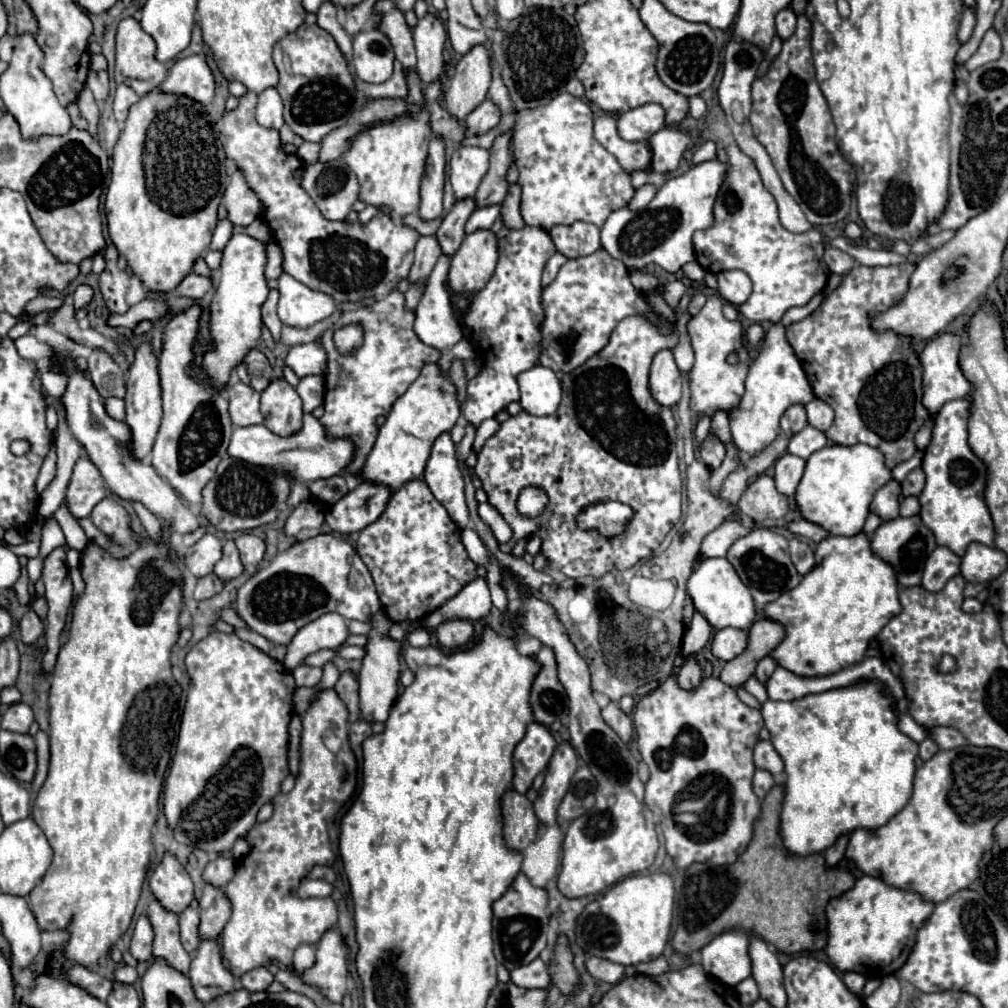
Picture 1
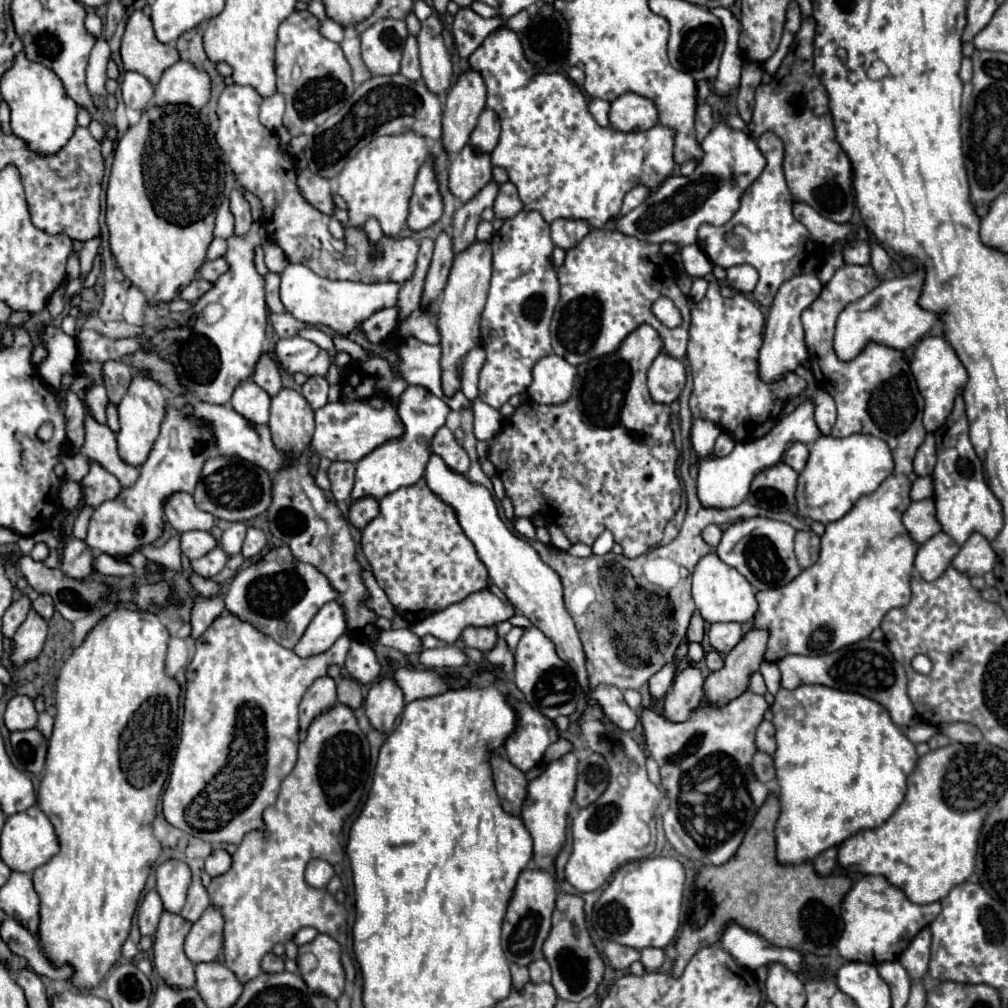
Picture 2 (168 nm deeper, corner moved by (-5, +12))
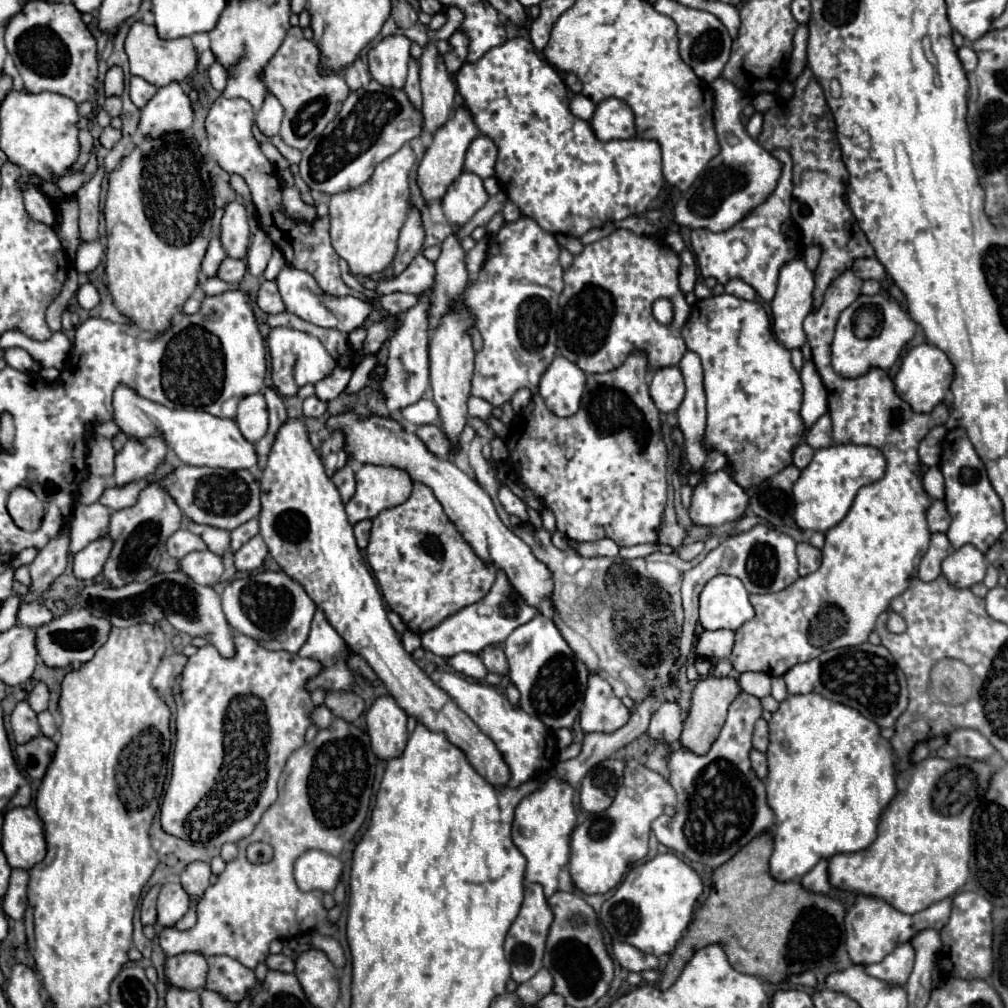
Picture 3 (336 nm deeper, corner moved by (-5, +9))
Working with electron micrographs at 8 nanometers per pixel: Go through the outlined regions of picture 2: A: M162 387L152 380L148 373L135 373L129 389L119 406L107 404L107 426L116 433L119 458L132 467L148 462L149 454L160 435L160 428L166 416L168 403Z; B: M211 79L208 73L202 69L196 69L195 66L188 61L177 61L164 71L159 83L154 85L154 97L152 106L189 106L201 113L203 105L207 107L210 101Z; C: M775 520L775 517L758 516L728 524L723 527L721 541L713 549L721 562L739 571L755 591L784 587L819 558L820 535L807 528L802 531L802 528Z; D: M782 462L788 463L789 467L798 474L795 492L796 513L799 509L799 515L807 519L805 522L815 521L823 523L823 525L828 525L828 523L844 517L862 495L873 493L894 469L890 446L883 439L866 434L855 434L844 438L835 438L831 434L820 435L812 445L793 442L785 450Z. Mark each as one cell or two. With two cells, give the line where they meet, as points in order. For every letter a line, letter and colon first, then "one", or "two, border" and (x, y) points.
A: two, border (117, 407), (119, 424), (117, 434)
B: one
C: two, border (797, 528), (794, 534), (793, 551), (801, 569)
D: two, border (809, 445), (806, 462), (798, 474)

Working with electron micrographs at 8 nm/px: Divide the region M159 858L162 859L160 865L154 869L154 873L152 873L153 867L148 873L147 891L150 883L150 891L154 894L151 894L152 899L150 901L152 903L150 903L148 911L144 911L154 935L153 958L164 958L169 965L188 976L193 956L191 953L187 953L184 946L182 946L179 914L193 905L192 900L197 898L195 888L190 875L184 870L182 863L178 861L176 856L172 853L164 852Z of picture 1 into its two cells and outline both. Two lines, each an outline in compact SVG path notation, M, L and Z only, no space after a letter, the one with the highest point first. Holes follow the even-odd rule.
M164 852L159 858L162 859L160 865L154 869L154 873L153 867L148 873L147 891L150 883L150 891L154 893L151 897L158 899L169 911L180 914L197 898L194 884L182 863L172 853Z
M152 898L150 899L150 901L152 903L150 903L148 911L144 911L144 914L145 916L147 916L153 930L153 958L164 958L169 965L172 965L172 967L178 969L178 971L188 976L193 956L191 955L191 953L187 953L184 949L184 946L182 946L179 929L179 914L176 914L173 911L169 911L168 909L166 909L166 907L161 905L158 899Z

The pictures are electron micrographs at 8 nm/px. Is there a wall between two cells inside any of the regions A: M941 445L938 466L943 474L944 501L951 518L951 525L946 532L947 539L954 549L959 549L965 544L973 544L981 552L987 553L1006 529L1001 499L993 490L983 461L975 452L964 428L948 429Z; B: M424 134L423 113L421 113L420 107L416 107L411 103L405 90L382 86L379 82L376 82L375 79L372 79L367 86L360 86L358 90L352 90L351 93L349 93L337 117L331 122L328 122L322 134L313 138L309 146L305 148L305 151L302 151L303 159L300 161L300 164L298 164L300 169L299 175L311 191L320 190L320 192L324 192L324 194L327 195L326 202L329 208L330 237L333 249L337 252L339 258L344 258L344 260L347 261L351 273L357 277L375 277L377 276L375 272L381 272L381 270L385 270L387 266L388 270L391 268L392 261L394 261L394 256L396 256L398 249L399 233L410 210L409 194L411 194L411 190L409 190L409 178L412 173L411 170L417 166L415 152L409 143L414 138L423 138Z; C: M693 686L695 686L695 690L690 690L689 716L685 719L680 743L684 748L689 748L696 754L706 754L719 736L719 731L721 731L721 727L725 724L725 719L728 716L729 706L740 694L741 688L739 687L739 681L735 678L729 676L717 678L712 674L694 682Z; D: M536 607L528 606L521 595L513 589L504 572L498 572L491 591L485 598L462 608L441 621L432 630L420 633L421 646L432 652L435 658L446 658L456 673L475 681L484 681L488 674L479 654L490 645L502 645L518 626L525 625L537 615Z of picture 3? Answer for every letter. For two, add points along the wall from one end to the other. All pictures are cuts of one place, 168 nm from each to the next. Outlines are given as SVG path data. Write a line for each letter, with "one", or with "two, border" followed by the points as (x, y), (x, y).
A: one
B: two, border (408, 143), (405, 143), (382, 160), (374, 168), (367, 181), (327, 197)
C: one
D: two, border (478, 655), (476, 653), (460, 652), (446, 659)

